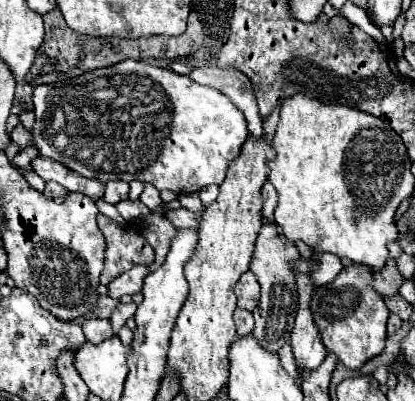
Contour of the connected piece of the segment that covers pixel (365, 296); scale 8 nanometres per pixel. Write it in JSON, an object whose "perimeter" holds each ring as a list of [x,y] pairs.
{"perimeter":[[[365,266],[343,268],[331,284],[317,288],[311,300],[311,312],[327,352],[335,354],[343,366],[359,370],[367,360],[383,352],[389,310],[383,298],[373,292],[371,272]]]}

